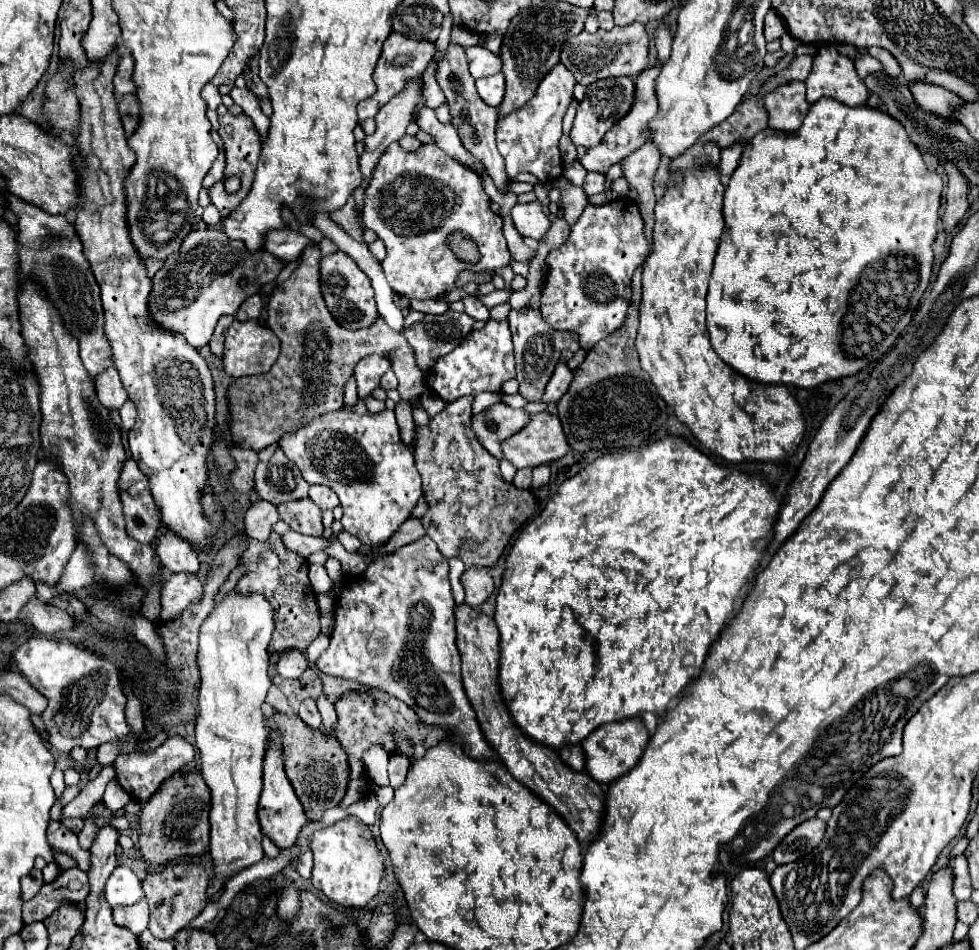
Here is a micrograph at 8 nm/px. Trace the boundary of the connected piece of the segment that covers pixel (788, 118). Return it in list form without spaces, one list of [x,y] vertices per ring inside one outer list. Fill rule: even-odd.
[[[789,81],[765,95],[765,107],[769,113],[769,127],[779,131],[797,131],[809,113],[805,99],[805,83]]]

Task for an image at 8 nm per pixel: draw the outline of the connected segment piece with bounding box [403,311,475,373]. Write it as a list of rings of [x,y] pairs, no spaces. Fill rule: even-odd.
[[[447,311],[443,315],[427,315],[423,321],[413,323],[403,331],[403,337],[415,351],[417,367],[427,373],[439,357],[453,351],[459,345],[459,339],[465,339],[465,335],[471,333],[473,325],[475,319],[467,313]]]

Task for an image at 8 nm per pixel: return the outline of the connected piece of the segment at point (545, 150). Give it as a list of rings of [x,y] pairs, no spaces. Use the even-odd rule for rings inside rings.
[[[555,65],[539,83],[533,101],[527,101],[525,107],[515,109],[509,117],[501,117],[497,123],[497,149],[505,159],[505,169],[511,179],[519,173],[531,173],[541,183],[553,183],[563,173],[563,161],[559,151],[559,139],[563,135],[563,115],[573,101],[575,77],[565,65]]]

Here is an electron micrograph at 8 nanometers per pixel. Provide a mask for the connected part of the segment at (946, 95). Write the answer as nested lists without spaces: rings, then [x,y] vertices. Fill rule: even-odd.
[[[913,83],[911,93],[921,109],[941,117],[951,117],[951,107],[961,105],[961,99],[955,93],[929,83]]]

